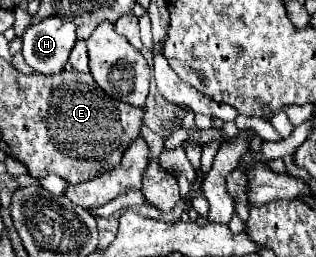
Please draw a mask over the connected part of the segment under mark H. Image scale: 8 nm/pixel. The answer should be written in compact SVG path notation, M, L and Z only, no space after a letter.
M51 16L23 34L21 52L35 72L57 74L65 68L75 40L75 24Z

